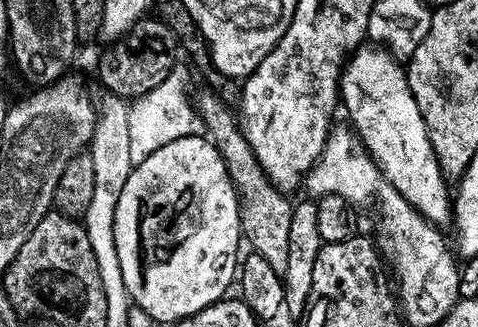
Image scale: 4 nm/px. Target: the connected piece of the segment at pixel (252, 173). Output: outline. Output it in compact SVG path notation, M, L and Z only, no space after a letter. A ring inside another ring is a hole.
M203 91L196 99L197 115L204 126L204 133L218 147L218 154L226 164L226 170L240 198L242 237L256 255L261 255L271 265L272 271L282 274L288 267L288 234L292 227L294 205L291 198L271 185L266 172L260 167L256 155L244 139L235 114L213 91Z

